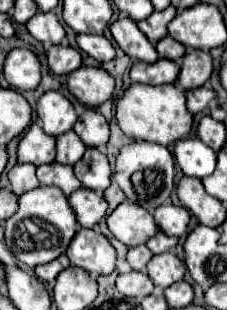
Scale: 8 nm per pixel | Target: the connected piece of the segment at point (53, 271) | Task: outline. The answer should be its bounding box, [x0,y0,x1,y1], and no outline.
[35,255,69,283]

